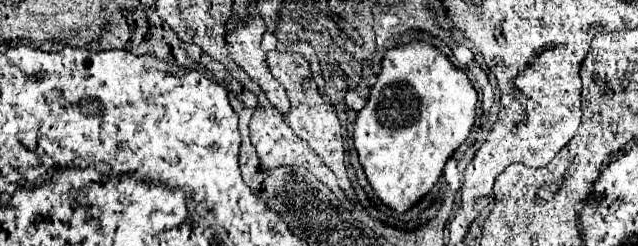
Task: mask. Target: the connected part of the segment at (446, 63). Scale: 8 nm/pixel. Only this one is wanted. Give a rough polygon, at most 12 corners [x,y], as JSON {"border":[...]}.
{"border":[[431,43],[385,51],[353,133],[403,213],[475,121],[467,73]]}

